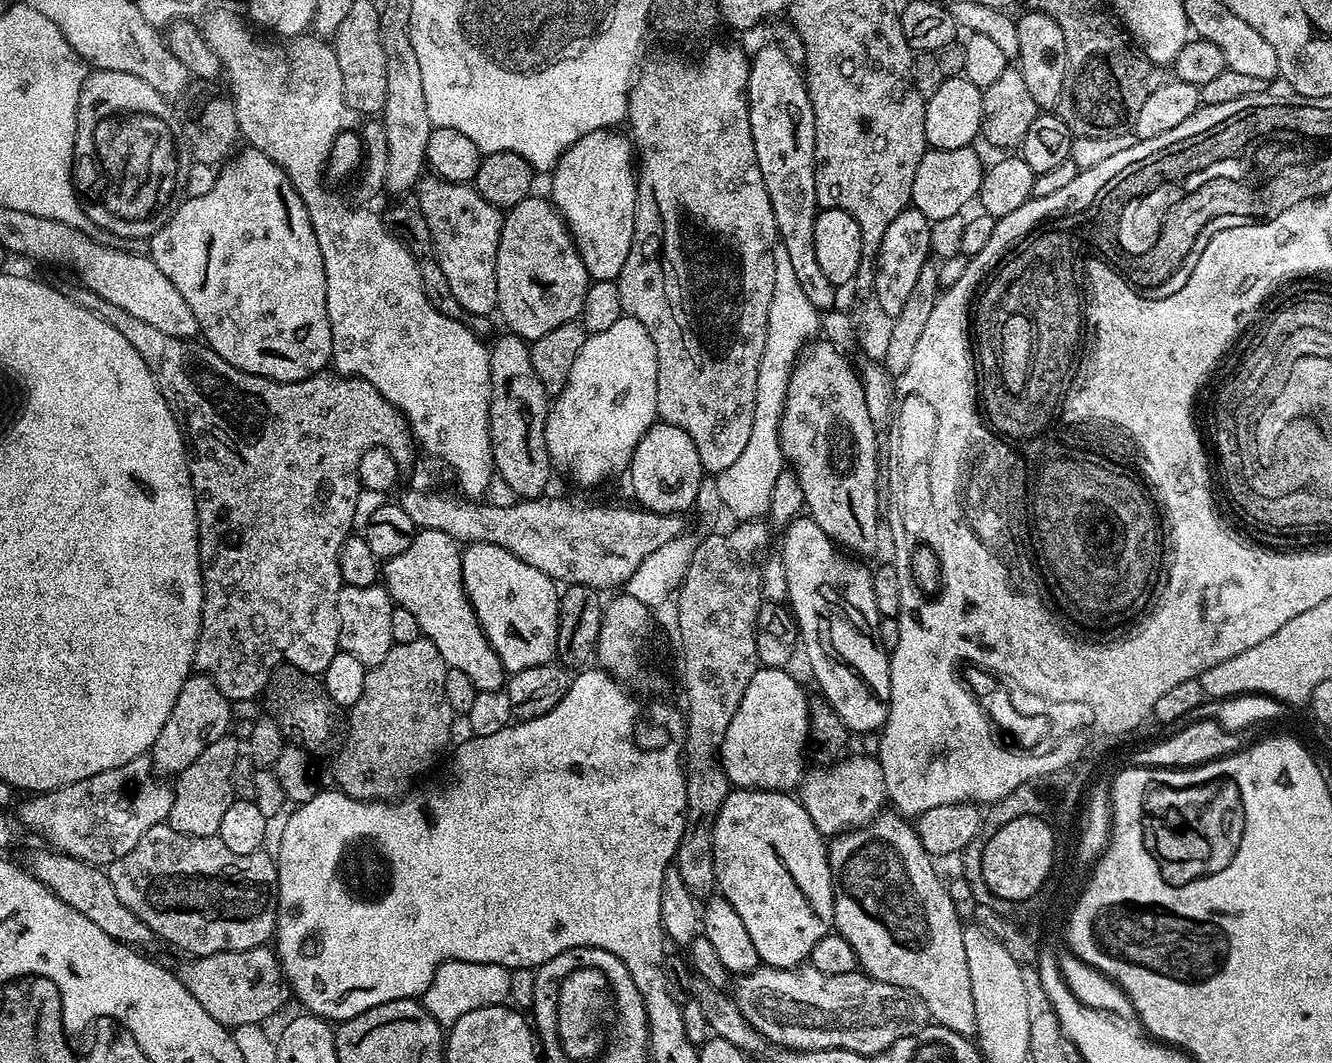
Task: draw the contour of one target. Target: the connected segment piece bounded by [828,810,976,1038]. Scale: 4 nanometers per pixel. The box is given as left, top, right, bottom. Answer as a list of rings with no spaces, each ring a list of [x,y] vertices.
[[[884,810],[881,811],[879,816],[875,816],[870,823],[831,837],[828,844],[828,865],[832,871],[832,893],[834,894],[832,923],[835,932],[842,938],[846,938],[846,942],[850,942],[850,946],[856,955],[857,965],[867,975],[872,976],[878,982],[886,982],[910,990],[915,996],[922,998],[929,1017],[935,1023],[942,1025],[943,1028],[954,1030],[954,1034],[962,1034],[972,1038],[976,1036],[976,1019],[974,1018],[974,990],[970,990],[970,966],[966,966],[965,925],[955,912],[955,906],[950,900],[945,881],[936,875],[933,857],[921,852],[919,844],[916,843],[916,840],[913,840],[915,832],[915,827],[905,817],[895,811]]]

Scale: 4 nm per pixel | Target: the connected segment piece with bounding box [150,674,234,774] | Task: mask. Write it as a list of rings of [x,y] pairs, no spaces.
[[[193,674],[182,682],[182,690],[178,690],[178,698],[174,701],[174,710],[170,710],[170,718],[166,718],[166,726],[162,726],[158,738],[152,744],[150,759],[157,773],[172,772],[178,774],[186,770],[210,746],[210,742],[218,742],[218,738],[229,735],[232,724],[233,701],[227,700],[214,686],[214,682],[203,674]]]

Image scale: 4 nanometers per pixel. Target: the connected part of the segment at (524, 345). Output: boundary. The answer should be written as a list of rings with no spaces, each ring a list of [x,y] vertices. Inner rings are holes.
[[[505,334],[491,341],[490,358],[490,442],[495,475],[506,478],[521,501],[538,499],[549,491],[554,461],[546,446],[546,421],[550,398],[534,374],[529,341]]]

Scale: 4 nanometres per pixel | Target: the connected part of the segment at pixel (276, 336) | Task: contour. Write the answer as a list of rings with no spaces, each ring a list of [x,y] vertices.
[[[248,146],[245,149],[245,152],[237,151],[217,171],[214,187],[206,194],[202,194],[202,198],[185,199],[181,202],[175,214],[150,237],[152,244],[150,255],[158,270],[162,270],[162,274],[166,274],[170,282],[174,282],[178,294],[186,298],[186,306],[190,306],[200,327],[203,343],[214,349],[226,362],[230,362],[230,366],[238,370],[265,376],[278,382],[298,382],[325,371],[332,358],[330,318],[326,314],[326,270],[322,250],[318,250],[318,238],[314,238],[314,226],[310,226],[310,214],[306,214],[306,206],[302,198],[298,198],[298,190],[294,190],[290,178],[284,173],[284,168],[256,148]]]

